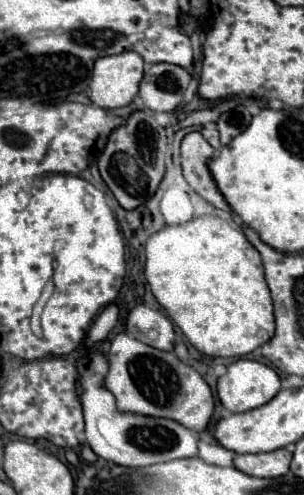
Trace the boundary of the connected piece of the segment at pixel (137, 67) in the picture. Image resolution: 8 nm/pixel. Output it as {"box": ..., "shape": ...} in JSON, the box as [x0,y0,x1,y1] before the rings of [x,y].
{"box":[89,51,143,109],"shape":[[[125,51],[119,55],[109,55],[109,57],[99,57],[95,61],[95,71],[93,79],[89,85],[89,99],[103,107],[103,109],[115,109],[115,107],[125,107],[131,103],[131,99],[139,91],[139,81],[143,79],[143,57],[135,51]]]}

